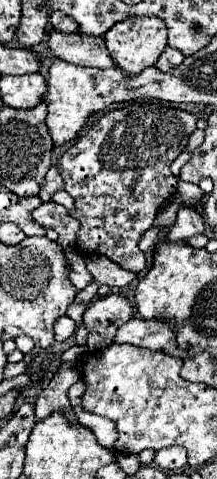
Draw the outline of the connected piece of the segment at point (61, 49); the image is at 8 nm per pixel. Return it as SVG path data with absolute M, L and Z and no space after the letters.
M51 30L49 34L49 50L71 64L77 66L93 66L93 68L115 68L113 58L107 52L107 44L97 36L81 36L81 34L61 34Z

